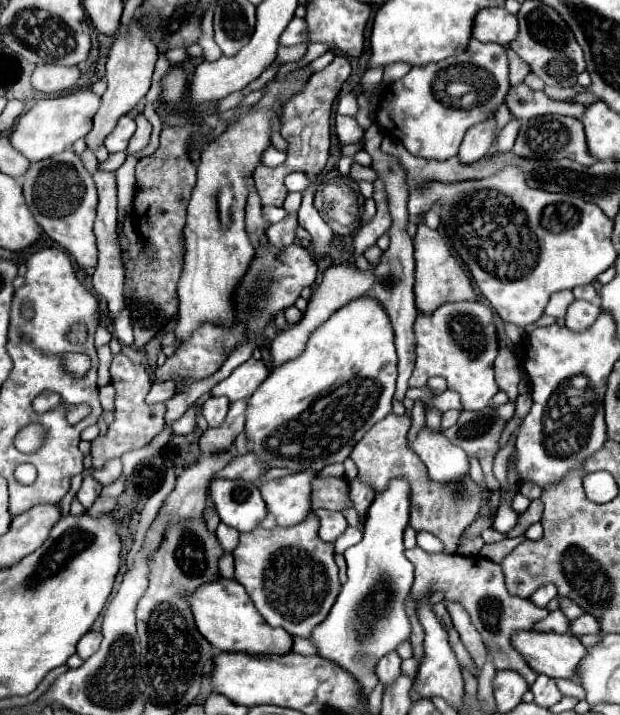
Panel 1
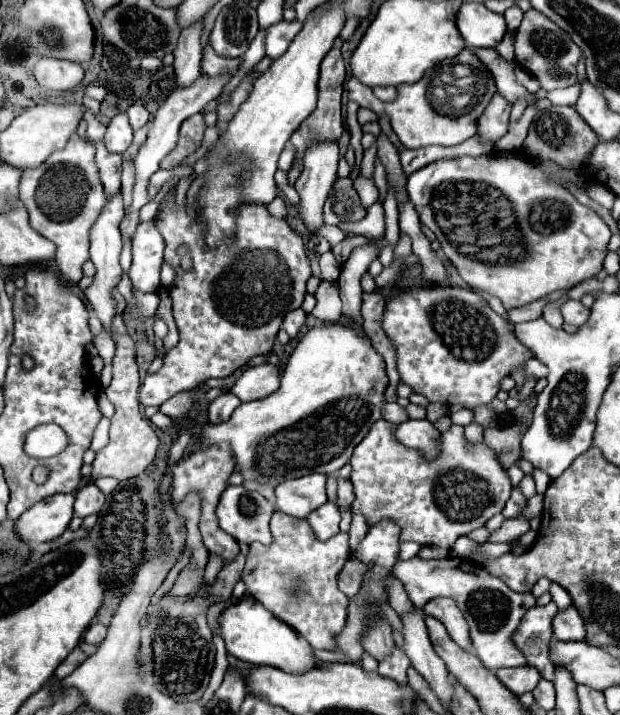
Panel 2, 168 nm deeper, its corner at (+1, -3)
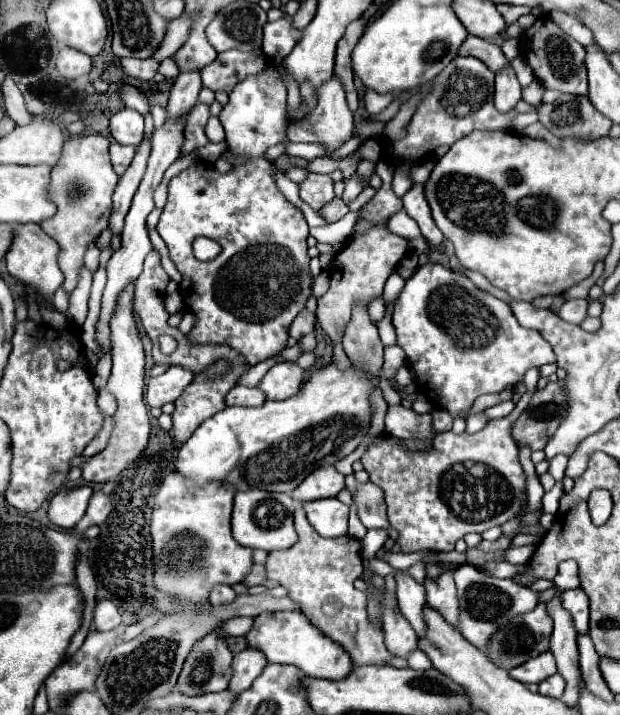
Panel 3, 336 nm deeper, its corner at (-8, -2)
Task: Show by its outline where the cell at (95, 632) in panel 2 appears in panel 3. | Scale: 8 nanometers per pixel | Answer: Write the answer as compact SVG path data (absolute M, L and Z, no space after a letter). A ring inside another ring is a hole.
M101 599L101 601L97 601L93 623L99 631L109 631L109 629L115 629L121 625L121 615L109 599Z

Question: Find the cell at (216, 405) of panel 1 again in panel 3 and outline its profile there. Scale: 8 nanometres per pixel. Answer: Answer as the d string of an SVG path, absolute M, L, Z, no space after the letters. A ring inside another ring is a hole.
M235 387L227 395L227 405L241 405L241 407L259 407L265 403L265 393L257 387Z

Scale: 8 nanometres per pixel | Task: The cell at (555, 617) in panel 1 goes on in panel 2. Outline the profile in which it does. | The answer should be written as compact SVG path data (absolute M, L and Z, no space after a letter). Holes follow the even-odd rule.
M554 602L548 606L534 606L526 616L522 618L516 634L514 644L522 650L530 666L534 664L544 680L554 680L554 666L550 660L542 660L542 654L546 654L550 640L552 640L552 618L556 616L558 608Z

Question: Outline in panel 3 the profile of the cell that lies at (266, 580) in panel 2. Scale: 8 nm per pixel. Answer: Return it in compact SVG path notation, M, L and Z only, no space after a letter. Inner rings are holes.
M303 507L295 511L295 529L299 541L291 549L269 553L265 563L267 577L279 581L289 591L289 597L303 607L311 623L343 645L357 665L385 665L395 655L385 647L383 627L371 625L369 621L367 595L353 587L353 581L363 573L359 541L347 535L335 539L321 537L309 525Z

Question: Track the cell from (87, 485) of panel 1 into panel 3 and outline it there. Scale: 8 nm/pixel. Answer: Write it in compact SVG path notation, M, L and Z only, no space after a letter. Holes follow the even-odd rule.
M95 491L91 501L89 501L89 509L85 513L85 517L73 527L77 533L85 533L87 527L91 525L101 525L111 513L111 501L103 491Z

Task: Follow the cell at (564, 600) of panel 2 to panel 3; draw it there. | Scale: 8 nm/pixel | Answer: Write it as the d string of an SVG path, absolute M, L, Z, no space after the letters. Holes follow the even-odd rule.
M567 559L563 561L563 565L559 565L559 571L553 579L555 587L561 589L561 591L567 591L567 589L577 589L579 587L579 577L577 577L577 563L573 559Z

